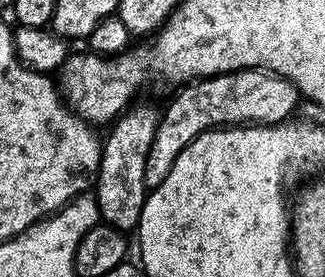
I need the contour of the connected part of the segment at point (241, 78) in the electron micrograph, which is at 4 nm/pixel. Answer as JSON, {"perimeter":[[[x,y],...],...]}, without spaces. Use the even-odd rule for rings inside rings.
{"perimeter":[[[241,69],[238,73],[223,73],[217,77],[197,79],[181,88],[180,93],[165,109],[154,133],[154,143],[150,143],[150,155],[146,155],[146,175],[144,188],[151,191],[157,189],[170,175],[170,167],[174,167],[174,159],[198,139],[208,129],[245,126],[249,123],[257,125],[279,125],[289,120],[296,109],[298,90],[292,82],[274,73],[259,69]]]}

